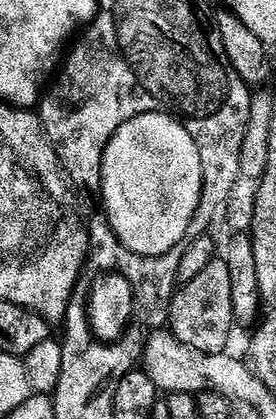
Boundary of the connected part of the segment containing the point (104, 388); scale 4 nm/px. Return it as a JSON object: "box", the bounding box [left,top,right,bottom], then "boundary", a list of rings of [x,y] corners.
{"box":[54,217,181,398],"boundary":[[[104,217],[90,221],[89,227],[89,254],[85,261],[85,269],[82,271],[80,280],[77,281],[76,288],[70,295],[70,300],[65,310],[63,327],[65,326],[65,338],[62,339],[63,350],[63,376],[60,377],[60,383],[54,394],[58,398],[112,398],[117,395],[118,385],[123,379],[138,367],[139,348],[137,345],[125,344],[119,342],[116,344],[100,343],[95,341],[92,331],[85,327],[81,328],[81,318],[88,317],[89,299],[91,297],[91,287],[98,275],[112,271],[121,271],[124,275],[134,280],[139,289],[140,297],[146,299],[145,308],[147,310],[147,320],[155,328],[162,329],[169,321],[169,305],[179,288],[181,256],[169,253],[159,257],[144,258],[129,251],[125,245],[118,240],[117,235],[112,230],[109,222]]]}

